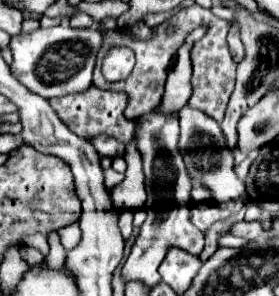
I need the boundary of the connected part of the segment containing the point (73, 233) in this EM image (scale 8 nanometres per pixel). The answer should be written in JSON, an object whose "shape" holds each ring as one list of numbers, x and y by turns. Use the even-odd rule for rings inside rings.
{"shape":[[78,224,62,228,58,234,60,234,60,242,62,242,64,250,72,250,80,242,80,228,78,228]]}

